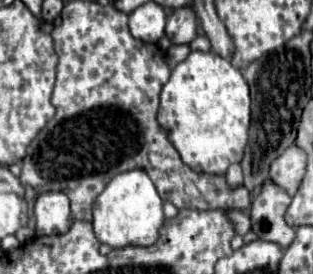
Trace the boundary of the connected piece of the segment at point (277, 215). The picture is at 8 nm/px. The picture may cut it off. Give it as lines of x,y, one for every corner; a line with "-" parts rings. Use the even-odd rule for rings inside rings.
264,181
262,193
252,199
250,207
252,231
258,239
272,241
280,249
286,249
294,241
296,231
284,221
284,213
290,201
292,199
284,189
280,189
272,181

